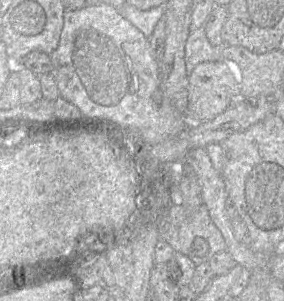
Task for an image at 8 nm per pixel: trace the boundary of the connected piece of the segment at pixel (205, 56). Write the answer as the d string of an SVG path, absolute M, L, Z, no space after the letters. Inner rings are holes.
M203 27L194 29L185 44L185 65L189 76L202 62L214 62L222 59L223 46L212 45L206 37Z

